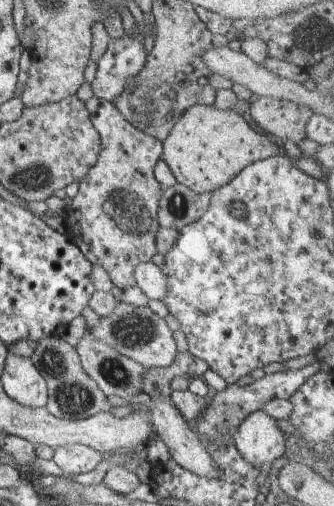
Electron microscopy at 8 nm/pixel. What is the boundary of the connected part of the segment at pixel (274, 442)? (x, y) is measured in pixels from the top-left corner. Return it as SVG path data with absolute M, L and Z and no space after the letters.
M260 410L242 420L234 438L240 454L249 463L260 467L284 454L287 435L280 430L277 420Z

